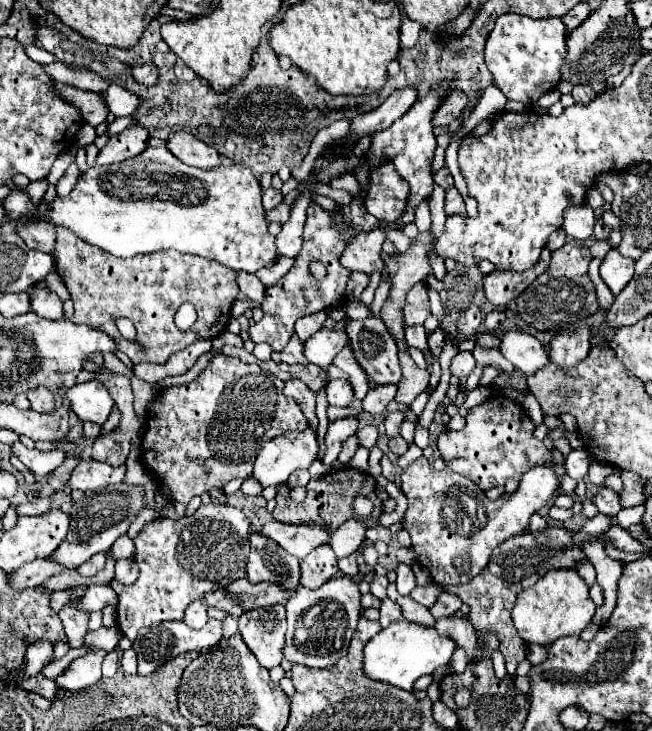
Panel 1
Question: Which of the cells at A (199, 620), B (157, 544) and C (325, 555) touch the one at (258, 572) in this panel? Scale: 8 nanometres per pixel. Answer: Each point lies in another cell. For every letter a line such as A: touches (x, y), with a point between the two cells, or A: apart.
A: apart
B: touches (248, 555)
C: touches (299, 571)

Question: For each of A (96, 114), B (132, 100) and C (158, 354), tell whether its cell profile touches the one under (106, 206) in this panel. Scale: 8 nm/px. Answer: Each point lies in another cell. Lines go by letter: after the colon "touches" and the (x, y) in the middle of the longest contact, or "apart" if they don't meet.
A: apart
B: apart
C: touches (145, 252)

